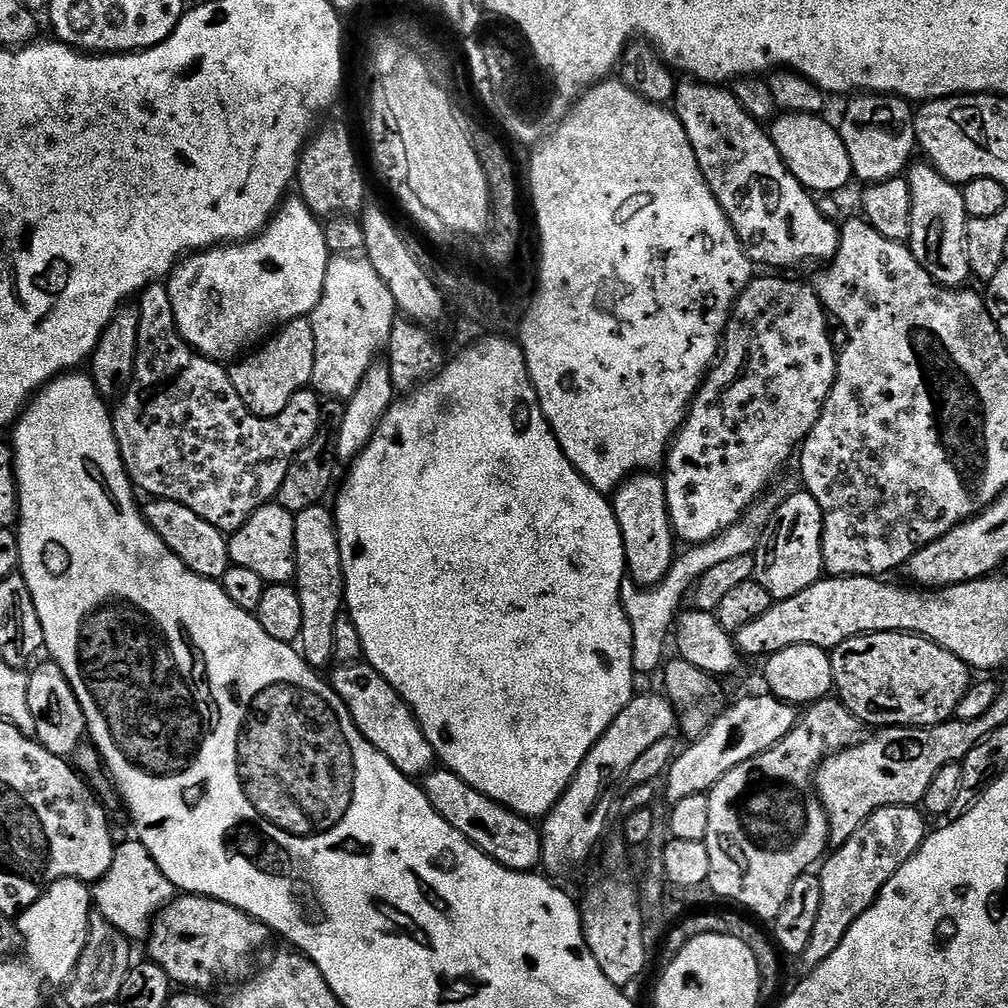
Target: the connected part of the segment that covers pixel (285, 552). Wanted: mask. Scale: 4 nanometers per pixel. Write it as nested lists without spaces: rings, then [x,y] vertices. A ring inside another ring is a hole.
[[[275,502],[263,504],[254,510],[254,514],[250,514],[250,518],[237,532],[231,533],[228,545],[233,565],[254,570],[254,574],[258,574],[265,585],[292,584],[296,574],[295,529],[296,518],[293,513]]]

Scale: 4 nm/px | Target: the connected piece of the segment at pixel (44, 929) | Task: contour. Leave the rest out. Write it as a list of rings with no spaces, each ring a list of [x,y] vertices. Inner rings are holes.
[[[59,880],[49,884],[48,891],[42,897],[43,904],[44,912],[24,910],[19,913],[20,938],[25,945],[28,943],[32,952],[52,952],[48,980],[52,984],[63,985],[73,975],[86,946],[88,923],[94,911],[92,888],[83,880]]]

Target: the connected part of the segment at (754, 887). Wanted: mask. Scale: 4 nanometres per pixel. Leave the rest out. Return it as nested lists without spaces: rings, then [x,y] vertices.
[[[839,699],[817,700],[805,712],[808,713],[805,716],[803,713],[797,719],[794,730],[790,730],[790,734],[786,734],[782,742],[734,766],[734,770],[727,772],[712,787],[712,791],[707,793],[710,802],[710,830],[704,843],[710,854],[708,883],[717,891],[721,901],[733,900],[734,903],[741,904],[736,905],[741,909],[749,908],[744,910],[753,917],[761,916],[756,918],[765,920],[764,922],[776,919],[778,910],[782,910],[786,898],[790,898],[794,882],[798,882],[798,878],[811,869],[808,868],[811,864],[819,865],[825,855],[824,847],[829,847],[828,815],[813,791],[816,769],[825,756],[831,756],[833,752],[840,752],[844,748],[852,748],[862,739],[861,720],[845,704],[841,704]]]

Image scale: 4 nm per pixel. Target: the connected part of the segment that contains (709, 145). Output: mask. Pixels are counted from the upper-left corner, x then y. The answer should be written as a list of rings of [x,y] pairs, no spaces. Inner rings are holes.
[[[691,78],[677,83],[674,111],[682,122],[698,158],[698,166],[726,218],[734,226],[746,254],[753,265],[765,264],[768,270],[796,268],[807,260],[824,260],[830,262],[836,256],[839,244],[839,229],[833,221],[827,220],[820,212],[820,205],[809,192],[790,174],[784,160],[778,154],[771,135],[762,129],[761,121],[755,120],[734,98],[731,90],[724,86],[697,82]]]

